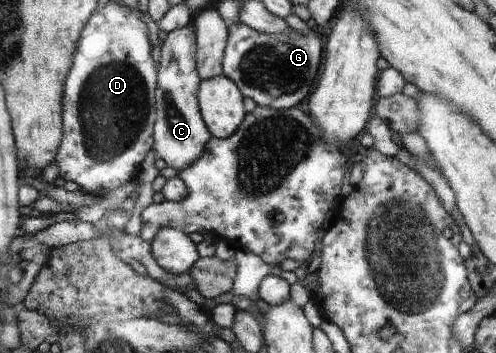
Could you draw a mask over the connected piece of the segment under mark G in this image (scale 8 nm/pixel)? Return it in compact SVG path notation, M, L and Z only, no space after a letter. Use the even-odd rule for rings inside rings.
M241 22L229 25L228 50L224 55L224 76L231 79L233 83L259 107L275 108L276 110L287 110L299 105L313 89L315 79L319 75L319 65L323 57L323 43L315 33L299 32L290 28L289 33L260 33L255 28Z

